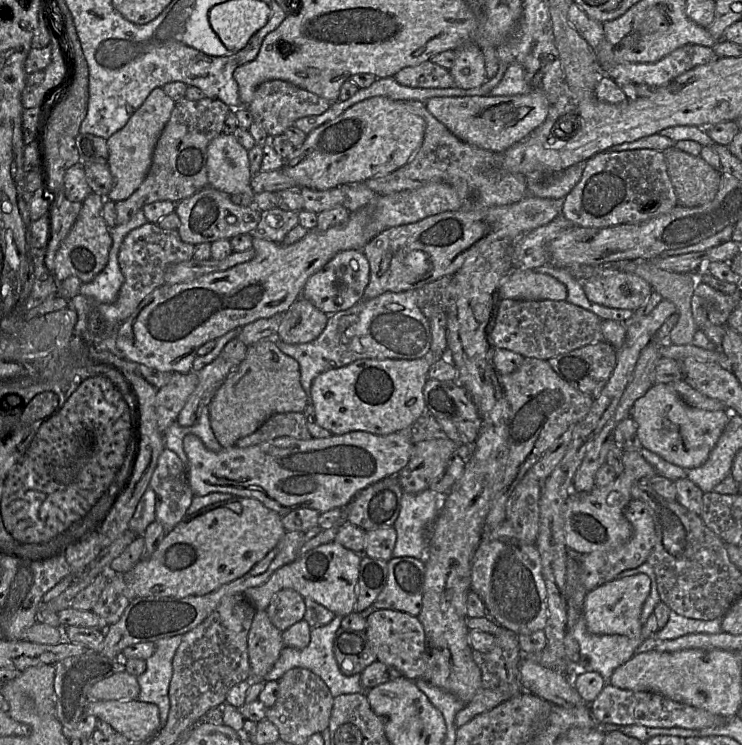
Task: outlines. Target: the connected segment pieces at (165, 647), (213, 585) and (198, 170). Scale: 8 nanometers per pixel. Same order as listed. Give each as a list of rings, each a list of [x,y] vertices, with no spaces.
[[[177,635],[157,641],[155,652],[146,660],[146,670],[137,677],[140,686],[137,700],[157,705],[161,728],[170,709],[168,690],[173,673],[172,660],[182,638],[183,635]]]
[[[234,497],[186,515],[149,558],[123,574],[124,595],[135,598],[203,596],[246,575],[287,531],[282,516],[253,498]]]
[[[205,97],[201,100],[188,100],[187,98],[183,98],[177,101],[167,124],[157,140],[152,155],[151,167],[144,181],[128,199],[115,203],[117,225],[127,223],[147,204],[156,201],[171,201],[178,203],[209,186],[207,177],[207,148],[211,140],[223,133],[225,119],[231,111],[234,111],[234,109],[218,99]]]

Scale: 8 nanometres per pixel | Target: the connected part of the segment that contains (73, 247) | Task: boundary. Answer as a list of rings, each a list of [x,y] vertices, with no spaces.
[[[92,192],[83,202],[79,215],[68,235],[62,240],[54,258],[54,277],[58,282],[62,282],[70,276],[78,277],[82,283],[91,282],[106,267],[109,252],[112,246],[110,228],[107,226],[103,215],[104,197]]]

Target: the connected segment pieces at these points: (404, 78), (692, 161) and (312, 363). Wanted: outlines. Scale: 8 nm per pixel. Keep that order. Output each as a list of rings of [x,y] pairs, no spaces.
[[[426,61],[416,66],[403,68],[397,72],[393,78],[399,84],[411,88],[457,87],[450,71],[432,61]]]
[[[674,146],[663,153],[680,205],[695,207],[714,198],[721,179],[719,171],[699,155],[693,156]]]
[[[418,291],[385,292],[373,299],[361,300],[353,307],[329,315],[327,325],[315,340],[304,344],[287,344],[275,336],[269,338],[300,366],[300,381],[312,404],[311,385],[316,376],[346,366],[360,359],[420,359],[430,350],[430,322],[418,307]]]

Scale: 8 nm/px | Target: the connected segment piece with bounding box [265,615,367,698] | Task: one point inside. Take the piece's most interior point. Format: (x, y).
(318, 657)

